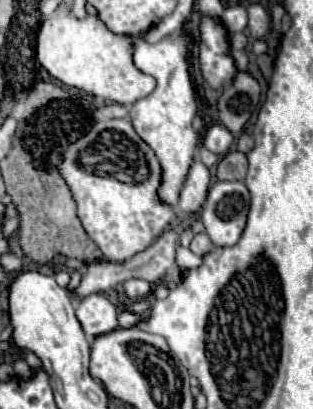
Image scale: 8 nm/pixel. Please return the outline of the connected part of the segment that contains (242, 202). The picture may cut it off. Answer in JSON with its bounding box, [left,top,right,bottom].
[201,182,249,246]

